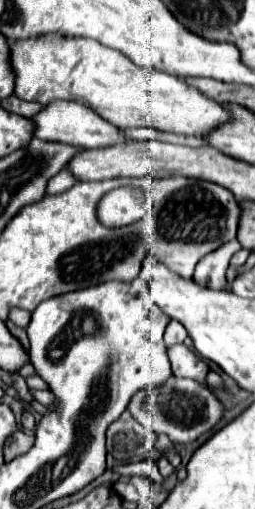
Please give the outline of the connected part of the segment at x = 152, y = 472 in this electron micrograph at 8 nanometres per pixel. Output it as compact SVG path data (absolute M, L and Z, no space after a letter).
M144 459L140 463L130 463L130 465L118 465L114 467L114 471L118 471L120 475L142 475L142 477L148 477L152 481L160 481L162 475L158 473L158 465L154 459Z

